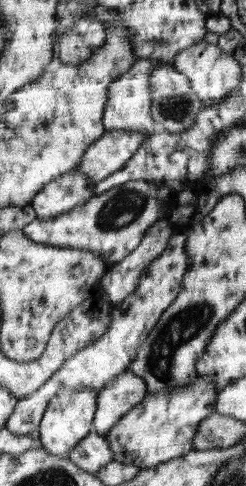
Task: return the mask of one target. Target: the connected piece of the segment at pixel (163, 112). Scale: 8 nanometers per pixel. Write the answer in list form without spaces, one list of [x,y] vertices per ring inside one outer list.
[[[160,62],[151,74],[151,115],[153,121],[163,123],[163,127],[170,133],[181,133],[191,130],[201,112],[202,101],[197,98],[189,79],[179,73],[171,62]]]

